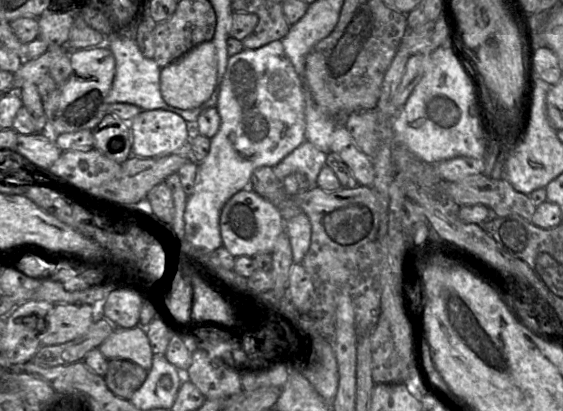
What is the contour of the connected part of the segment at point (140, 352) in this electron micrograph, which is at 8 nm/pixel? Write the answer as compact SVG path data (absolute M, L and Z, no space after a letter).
M138 325L130 329L115 328L114 332L98 347L108 359L126 359L146 371L152 367L153 352L145 328Z

